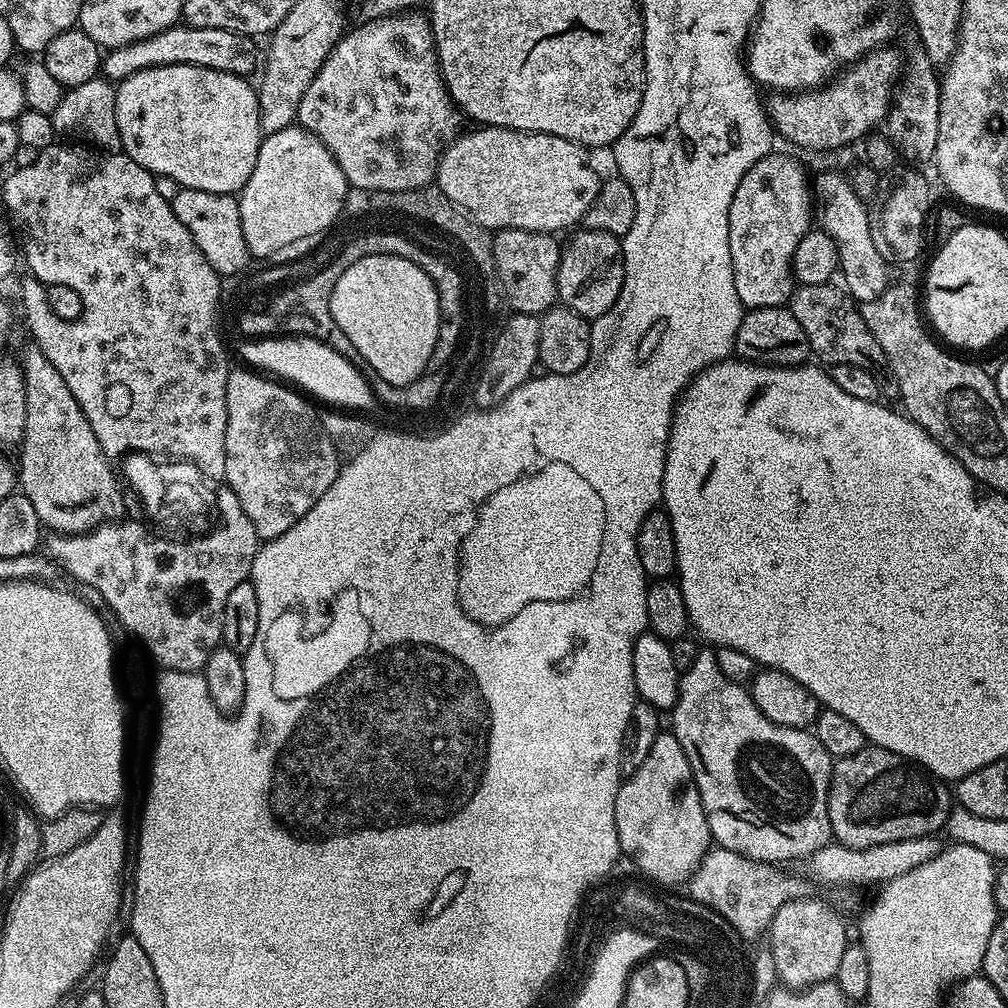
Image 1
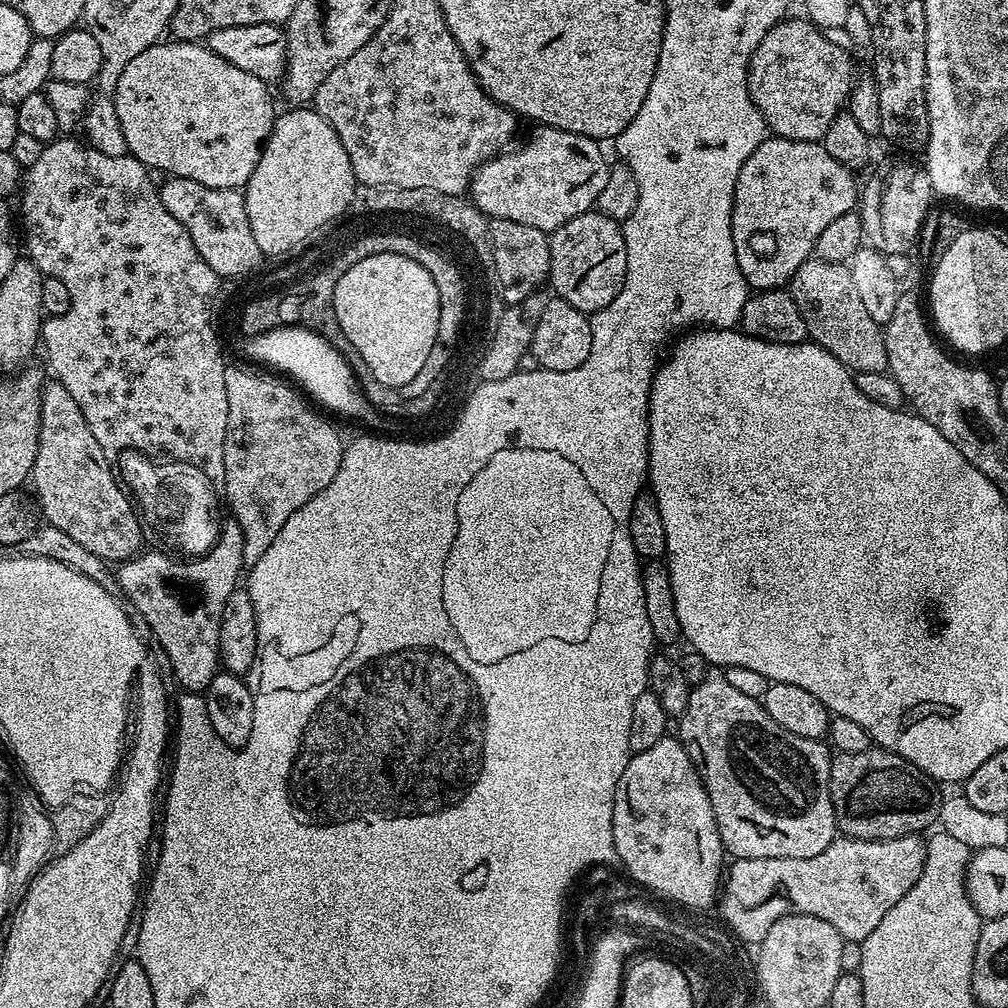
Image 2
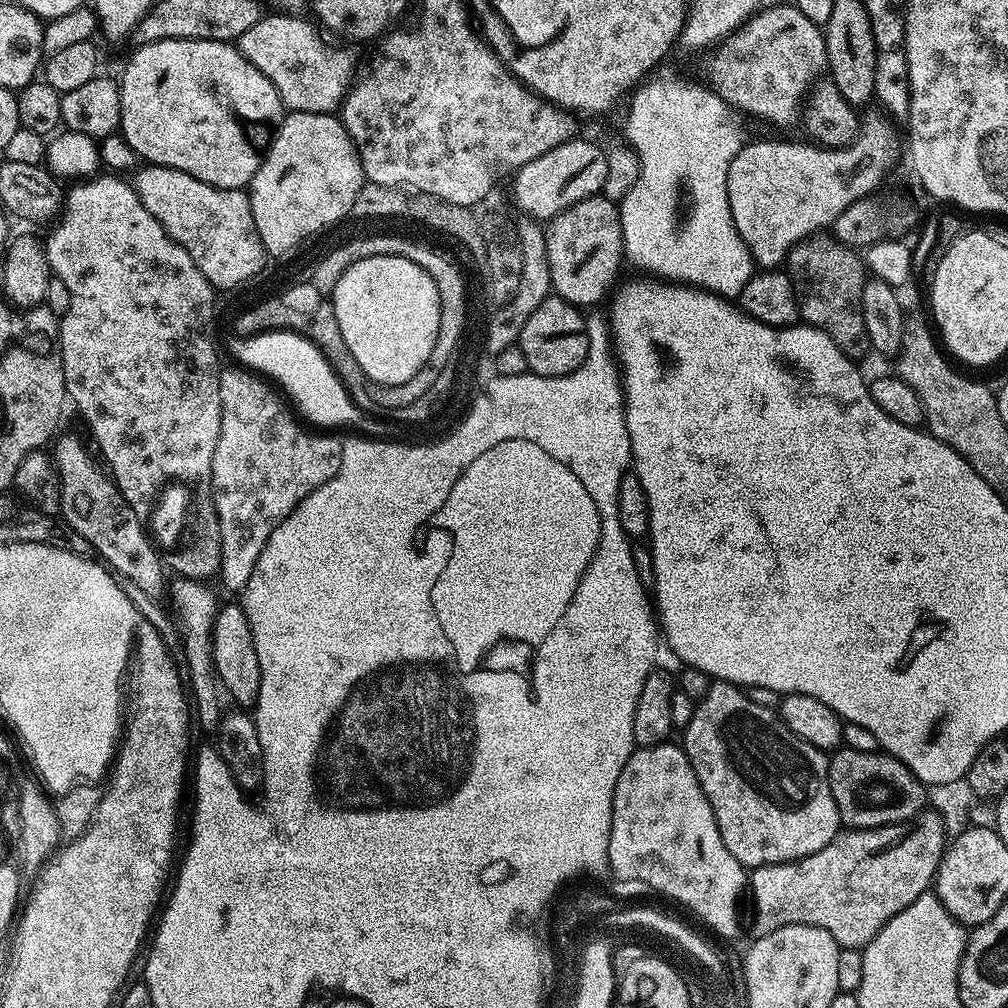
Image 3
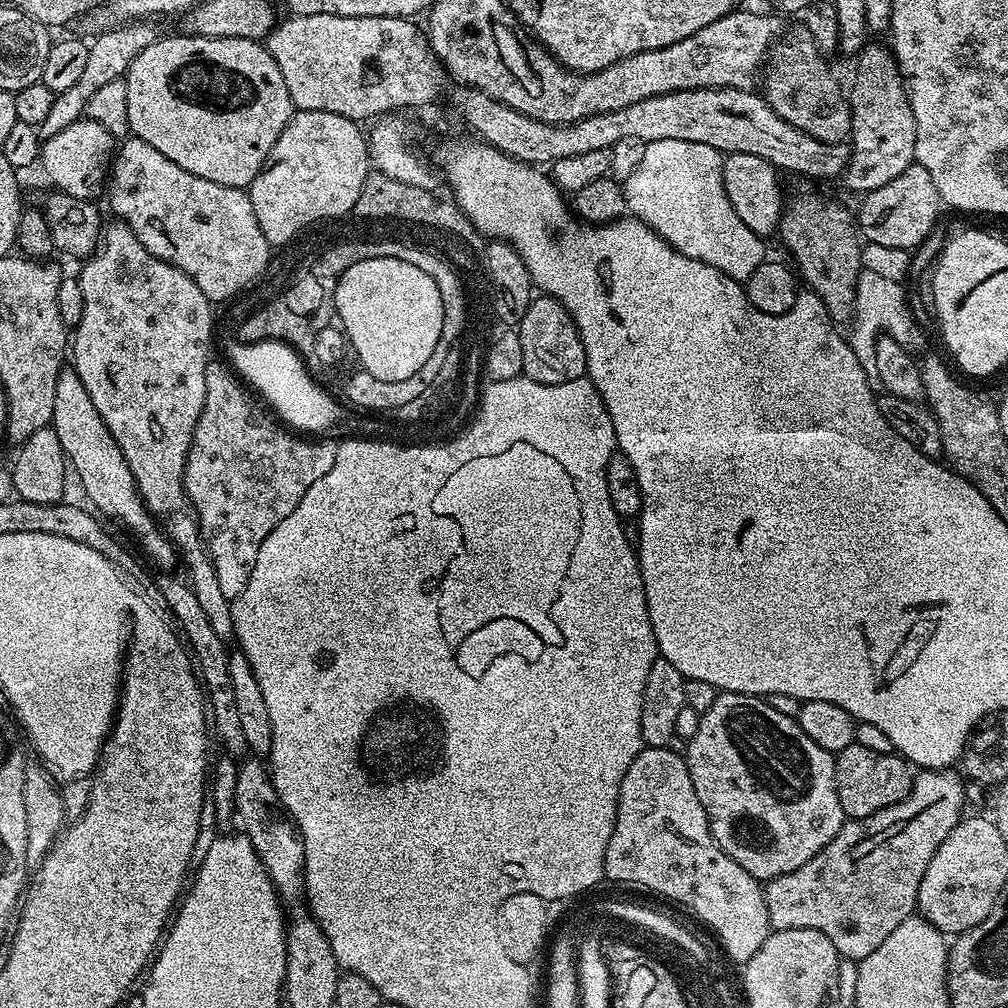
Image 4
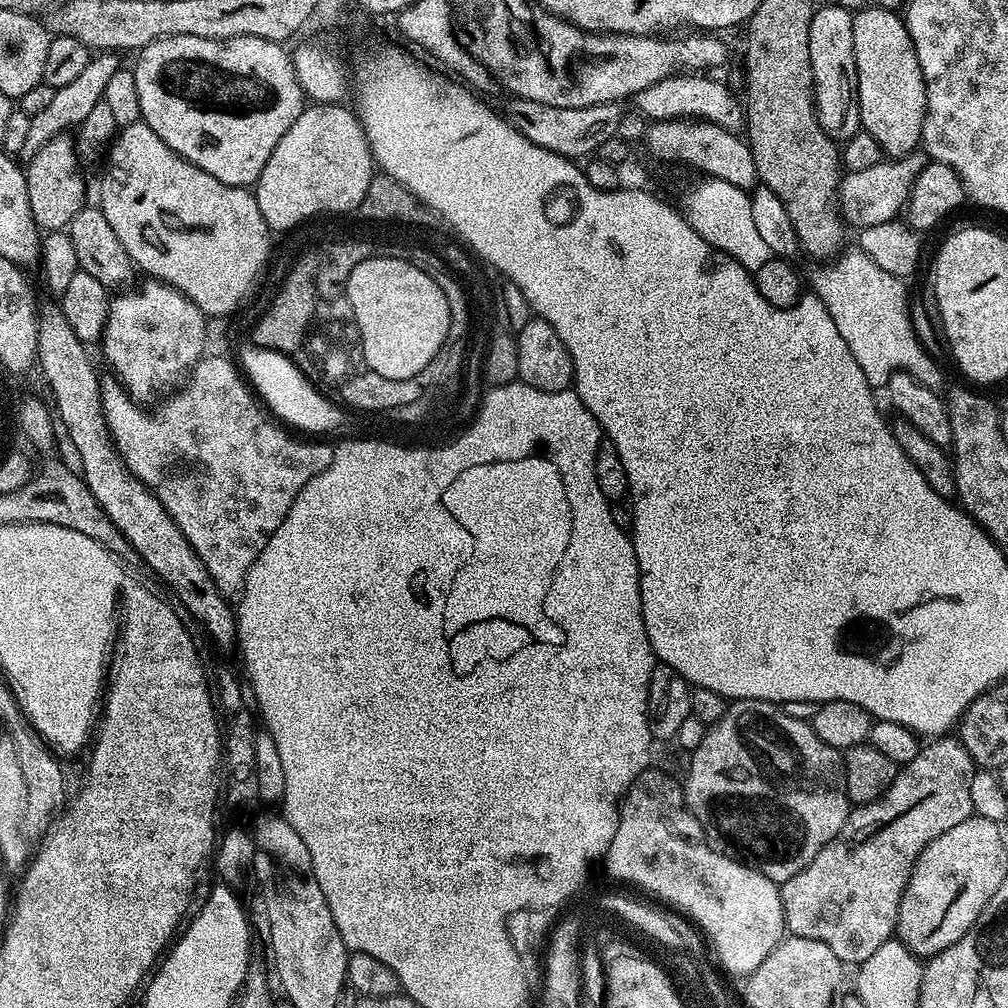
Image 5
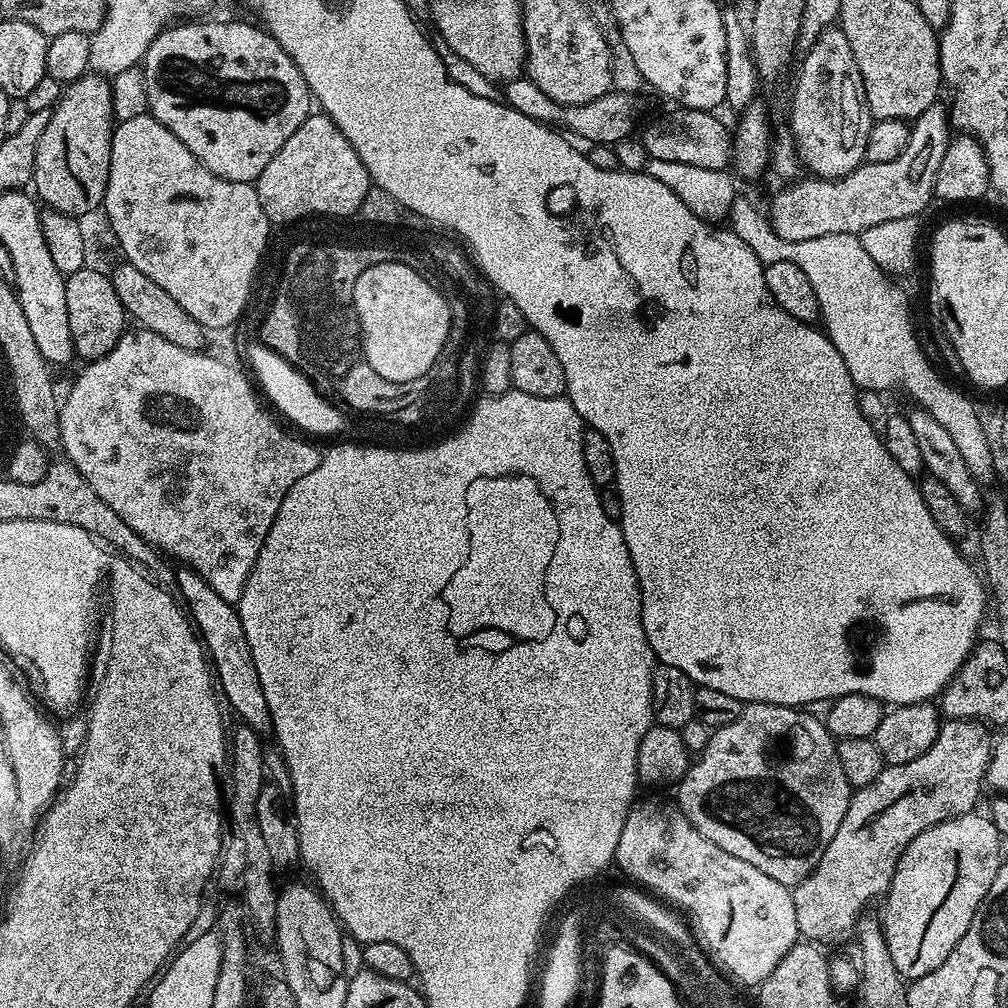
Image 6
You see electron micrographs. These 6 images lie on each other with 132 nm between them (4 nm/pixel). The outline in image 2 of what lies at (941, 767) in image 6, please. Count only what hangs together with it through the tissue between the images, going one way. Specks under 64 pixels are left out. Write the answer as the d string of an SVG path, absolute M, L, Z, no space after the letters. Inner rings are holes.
M917 834L889 840L855 840L852 836L841 835L832 840L822 854L814 854L814 858L733 859L722 884L724 920L729 925L724 924L741 945L756 946L762 938L766 938L766 930L770 930L773 922L789 915L791 909L797 916L813 916L822 918L822 922L830 922L845 942L862 942L874 934L878 922L890 914L893 906L906 898L914 882L918 882L927 857L925 837Z

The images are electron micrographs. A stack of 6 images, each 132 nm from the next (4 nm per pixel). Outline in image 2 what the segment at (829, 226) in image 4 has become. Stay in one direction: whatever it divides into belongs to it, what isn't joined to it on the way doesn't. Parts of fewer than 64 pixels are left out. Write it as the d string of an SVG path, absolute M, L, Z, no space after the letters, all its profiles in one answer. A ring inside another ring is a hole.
M810 258L798 266L790 281L790 291L794 302L798 302L798 310L802 310L809 337L830 350L830 354L845 364L849 372L888 372L890 349L885 333L866 312L847 263Z

